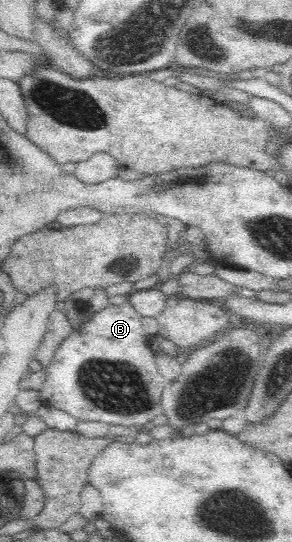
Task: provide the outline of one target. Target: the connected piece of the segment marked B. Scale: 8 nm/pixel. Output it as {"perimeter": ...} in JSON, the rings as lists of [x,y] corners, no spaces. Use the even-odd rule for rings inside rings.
{"perimeter":[[[128,302],[118,306],[110,304],[84,322],[85,324],[79,330],[72,331],[59,345],[53,362],[44,368],[47,378],[40,390],[42,404],[64,410],[78,421],[117,424],[117,416],[111,416],[109,412],[101,412],[99,406],[85,392],[81,392],[79,372],[83,372],[85,364],[123,362],[123,364],[131,364],[135,368],[135,372],[139,374],[139,378],[149,394],[151,406],[161,410],[159,400],[161,400],[163,389],[169,382],[163,378],[155,366],[155,354],[149,348],[148,336],[143,330],[141,318],[142,316]],[[93,414],[97,414],[97,416],[93,416]]]}

